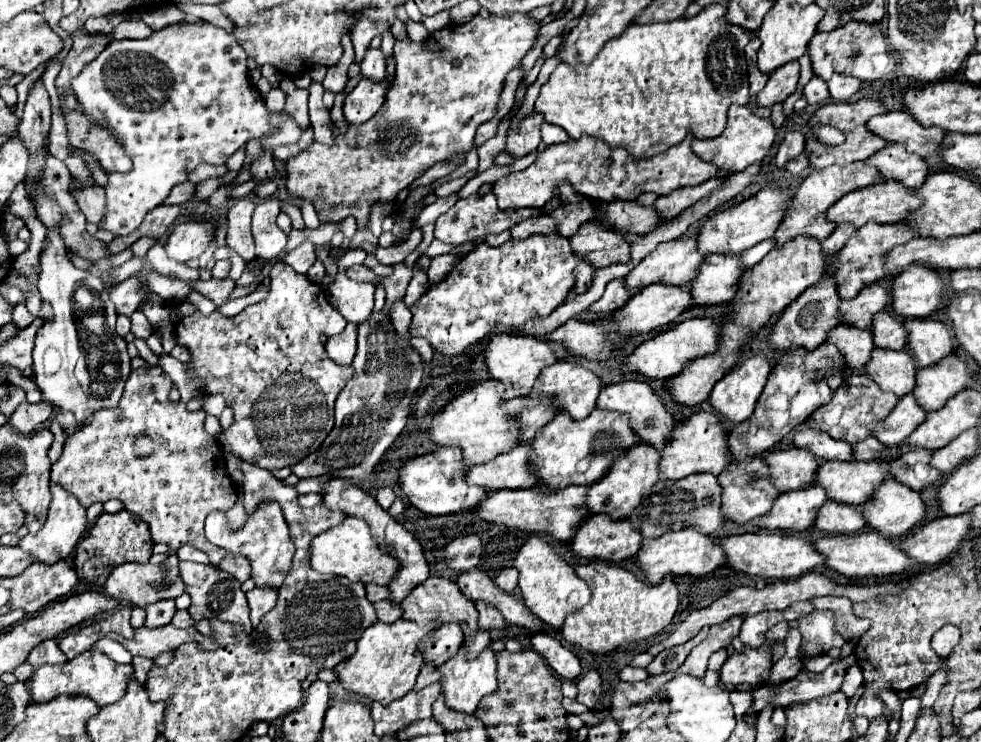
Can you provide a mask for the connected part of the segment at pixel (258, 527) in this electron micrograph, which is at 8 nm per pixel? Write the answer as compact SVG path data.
M276 502L260 504L260 508L256 508L256 512L248 516L246 526L240 532L232 532L228 528L224 512L212 512L206 518L206 538L208 542L220 548L226 548L232 554L244 556L252 566L252 578L258 588L280 588L280 584L284 582L290 570L292 556L294 556L294 544L288 534L288 524Z

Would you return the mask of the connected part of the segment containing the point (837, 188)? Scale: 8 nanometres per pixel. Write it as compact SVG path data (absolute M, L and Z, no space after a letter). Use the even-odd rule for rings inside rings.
M852 162L848 166L828 166L824 170L814 170L810 176L806 176L806 180L800 184L798 192L794 194L794 200L788 208L788 212L784 212L784 220L780 222L780 228L774 234L776 246L786 244L788 240L794 240L796 236L812 236L814 240L824 240L830 236L830 232L834 230L836 224L826 220L826 210L830 204L834 204L836 200L840 200L844 194L856 190L856 188L866 188L880 182L878 170L872 166L866 166L864 162Z

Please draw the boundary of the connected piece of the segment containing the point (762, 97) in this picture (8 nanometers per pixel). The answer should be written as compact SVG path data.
M796 60L784 64L784 68L772 72L768 84L756 96L756 106L774 106L776 102L786 100L790 94L796 92L798 78L800 78L800 64Z

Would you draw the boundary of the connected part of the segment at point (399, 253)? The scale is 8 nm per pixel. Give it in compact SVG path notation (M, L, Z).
M418 228L418 230L414 230L414 232L410 234L410 238L408 238L406 242L398 244L398 246L392 246L392 248L380 248L380 246L378 246L376 252L374 252L374 256L378 258L380 264L386 264L386 266L400 264L400 262L404 262L404 258L420 244L420 240L422 240L422 230Z

